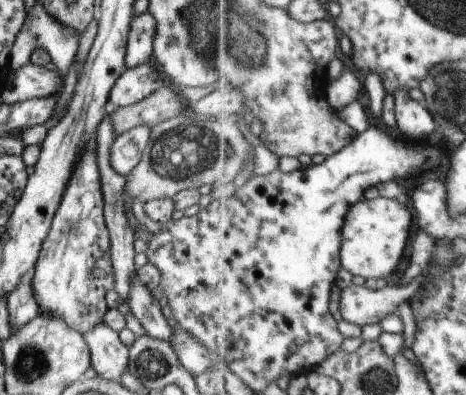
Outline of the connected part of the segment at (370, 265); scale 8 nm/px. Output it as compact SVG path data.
M363 199L354 206L346 218L344 242L341 249L343 268L352 275L365 279L388 278L402 262L402 254L412 236L414 212L408 204L396 199Z

